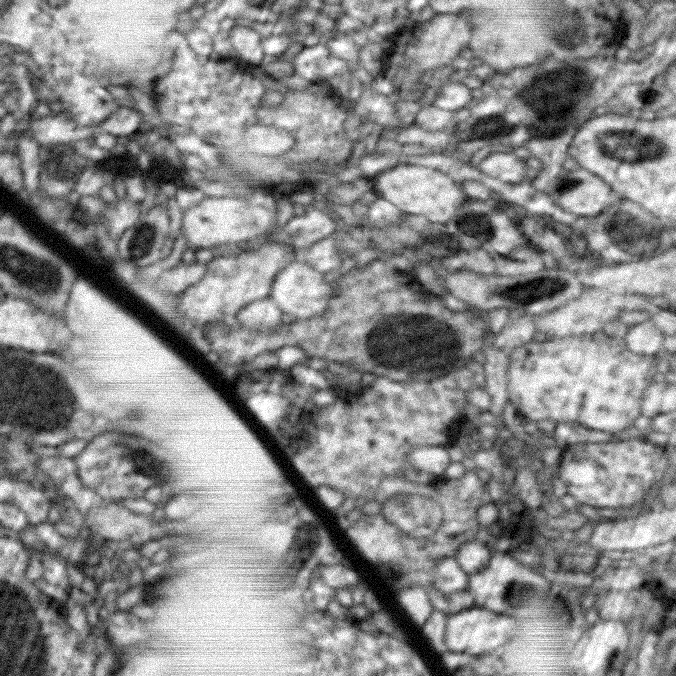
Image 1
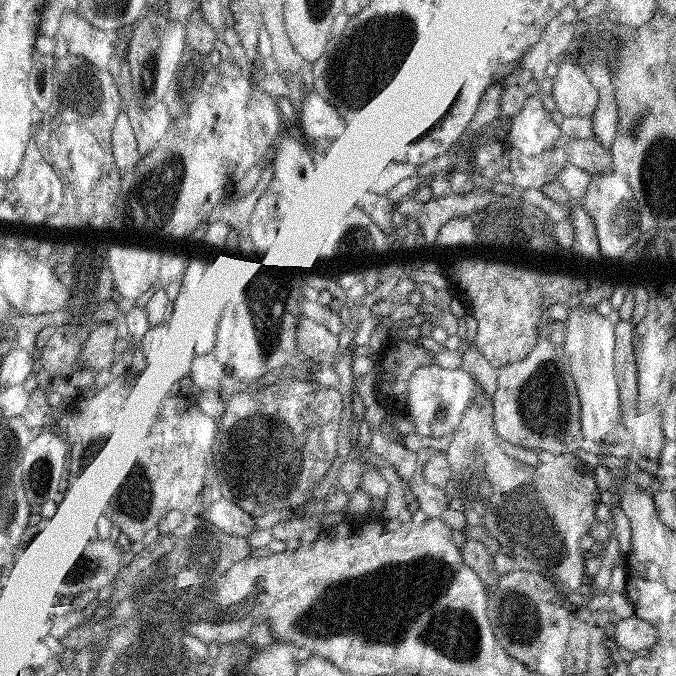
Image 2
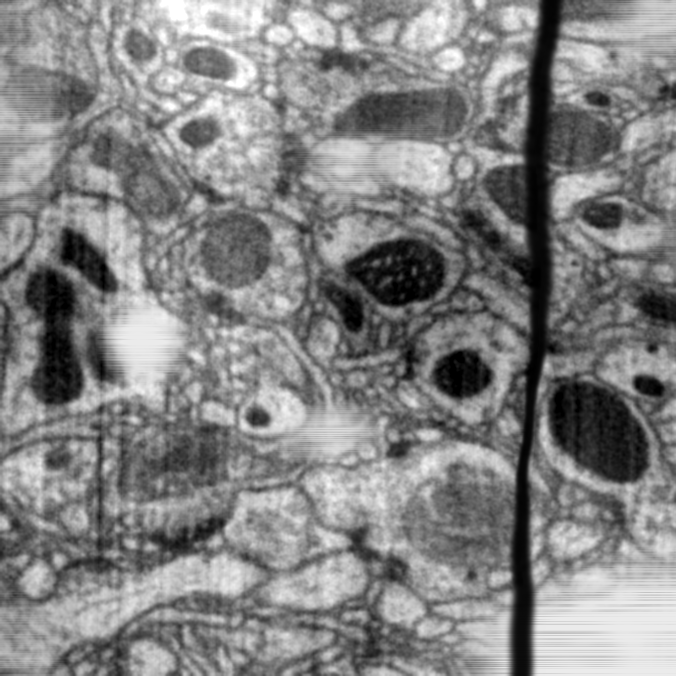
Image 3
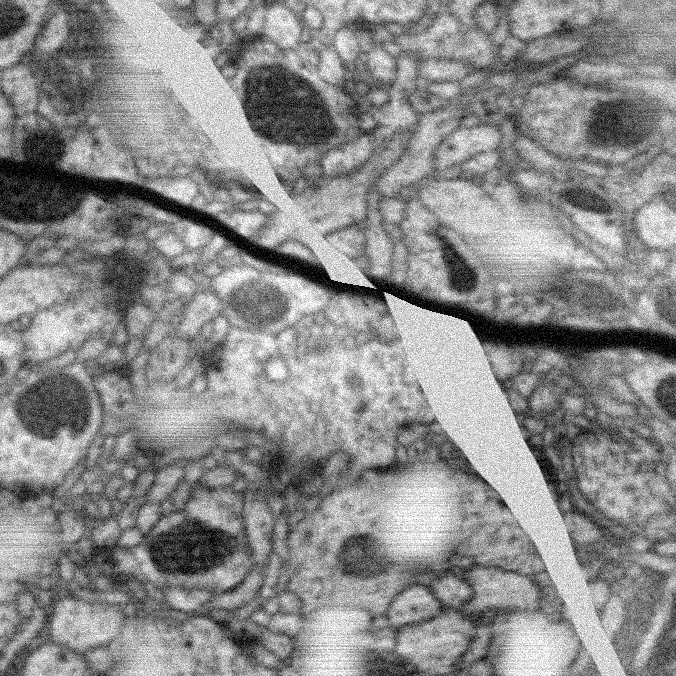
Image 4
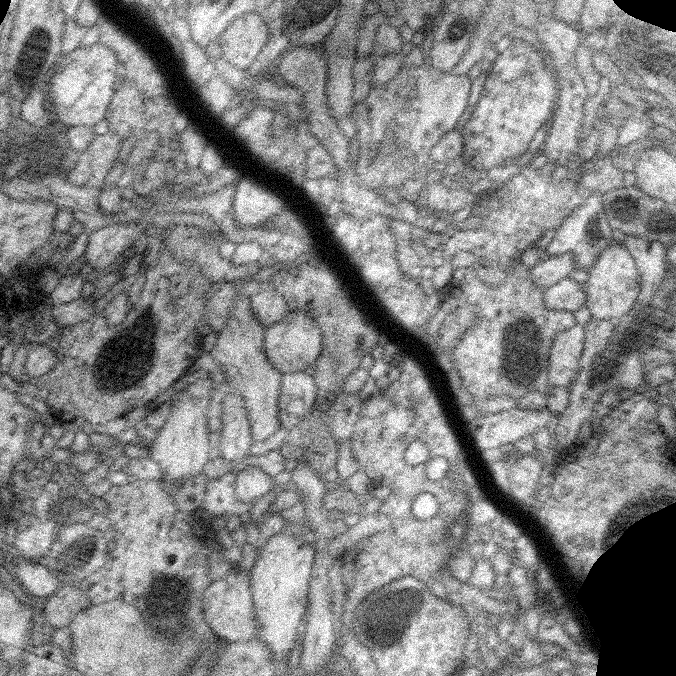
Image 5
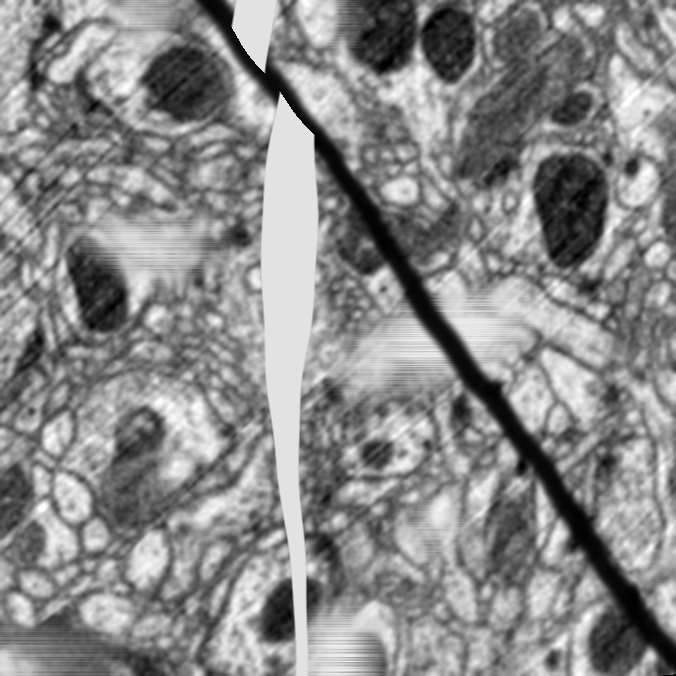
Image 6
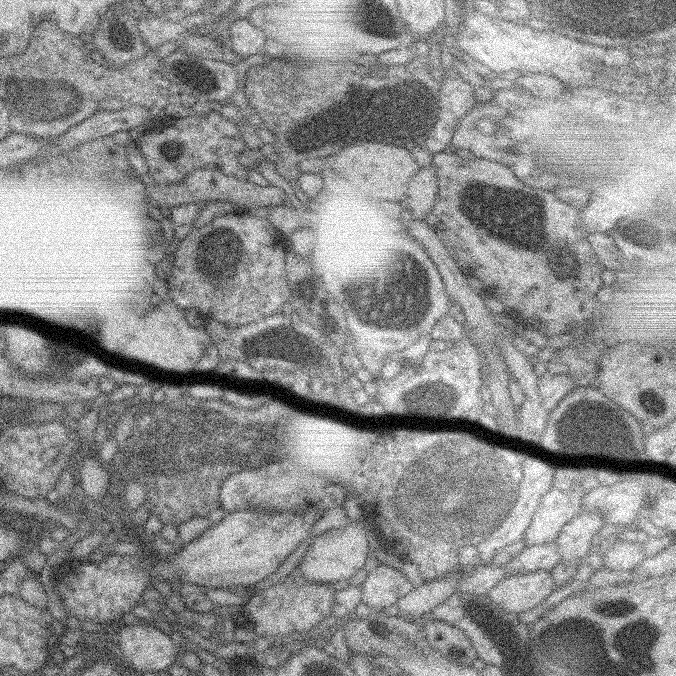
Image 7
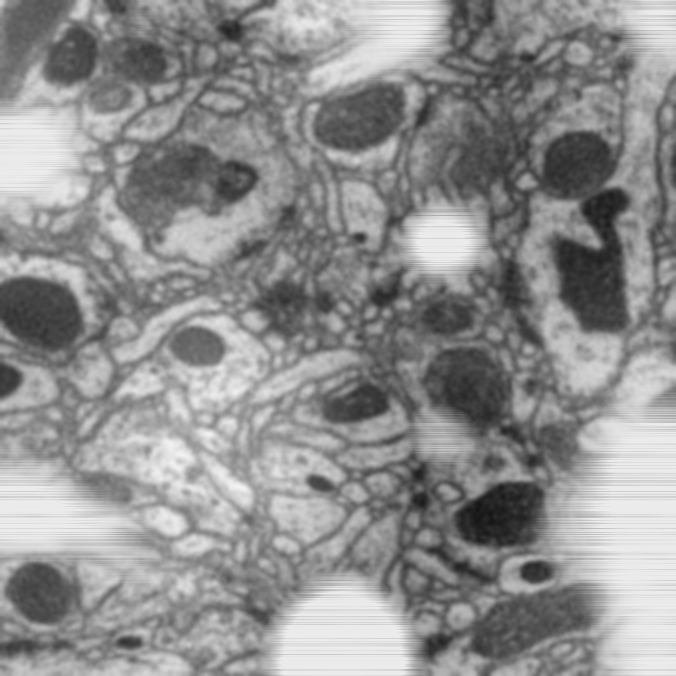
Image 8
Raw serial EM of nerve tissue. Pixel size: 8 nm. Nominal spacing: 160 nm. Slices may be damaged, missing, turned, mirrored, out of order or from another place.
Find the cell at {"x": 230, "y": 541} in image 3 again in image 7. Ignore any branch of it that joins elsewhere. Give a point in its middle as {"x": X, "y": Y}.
{"x": 278, "y": 487}

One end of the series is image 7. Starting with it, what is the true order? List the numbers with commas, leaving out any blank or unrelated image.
7, 3, 2, 8, 6, 4, 5, 1

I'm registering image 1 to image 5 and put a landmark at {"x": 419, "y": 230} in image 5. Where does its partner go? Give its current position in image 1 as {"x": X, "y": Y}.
{"x": 488, "y": 429}

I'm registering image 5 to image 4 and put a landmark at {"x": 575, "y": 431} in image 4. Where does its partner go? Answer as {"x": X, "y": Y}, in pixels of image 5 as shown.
{"x": 458, "y": 156}

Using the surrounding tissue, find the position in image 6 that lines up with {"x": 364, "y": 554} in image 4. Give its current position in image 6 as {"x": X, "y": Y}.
{"x": 133, "y": 437}

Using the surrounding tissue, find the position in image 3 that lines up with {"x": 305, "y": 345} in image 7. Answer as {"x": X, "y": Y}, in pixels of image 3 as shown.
{"x": 323, "y": 323}

